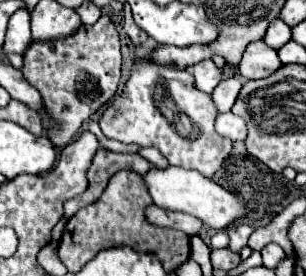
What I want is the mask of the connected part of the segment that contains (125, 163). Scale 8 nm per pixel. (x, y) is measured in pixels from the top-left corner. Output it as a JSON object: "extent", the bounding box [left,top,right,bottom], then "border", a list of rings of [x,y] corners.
{"extent":[65,149,153,219],"border":[[[99,149],[95,159],[93,159],[93,165],[89,169],[89,189],[85,193],[81,193],[79,197],[65,203],[65,217],[69,219],[69,217],[75,215],[77,209],[87,207],[89,203],[95,203],[101,197],[101,193],[105,191],[107,181],[117,171],[129,169],[129,171],[143,175],[143,173],[147,173],[149,167],[153,167],[153,165],[149,165],[141,155],[123,155],[123,153]]]}

